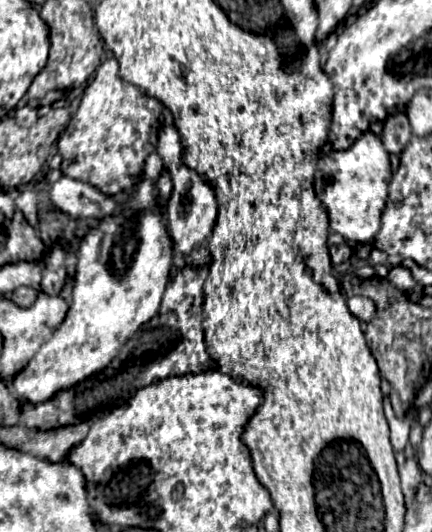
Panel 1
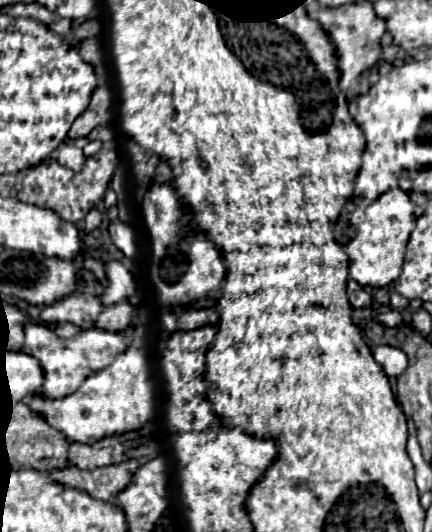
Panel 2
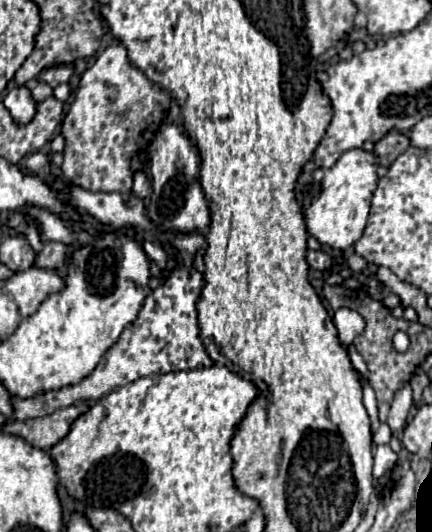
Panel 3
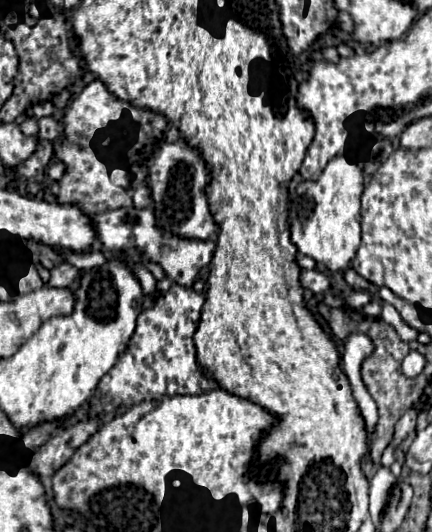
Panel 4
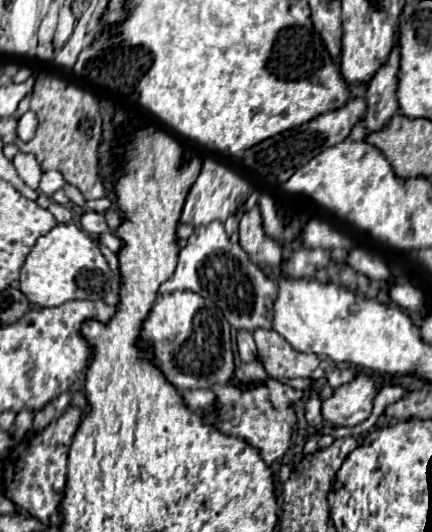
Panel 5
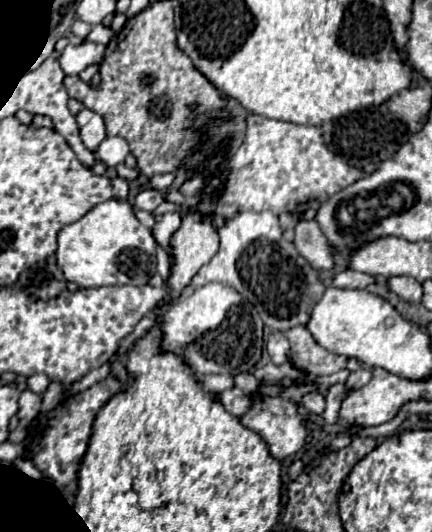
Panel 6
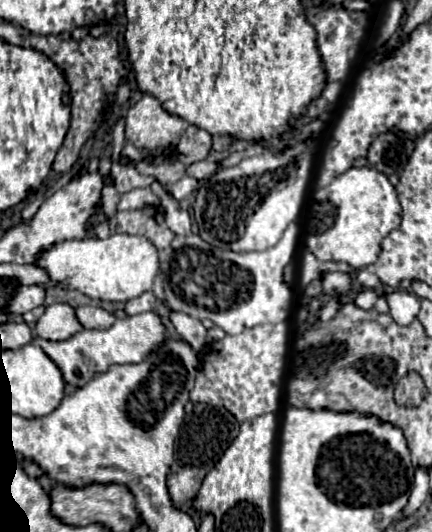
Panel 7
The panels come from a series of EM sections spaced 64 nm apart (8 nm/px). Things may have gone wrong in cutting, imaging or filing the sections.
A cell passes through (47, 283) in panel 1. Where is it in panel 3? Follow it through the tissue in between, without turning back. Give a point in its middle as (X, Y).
(53, 255)

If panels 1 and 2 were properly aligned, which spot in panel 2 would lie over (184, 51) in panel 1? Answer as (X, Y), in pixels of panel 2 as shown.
(197, 109)

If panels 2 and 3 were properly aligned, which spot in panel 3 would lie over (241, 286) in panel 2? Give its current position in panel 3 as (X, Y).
(215, 239)

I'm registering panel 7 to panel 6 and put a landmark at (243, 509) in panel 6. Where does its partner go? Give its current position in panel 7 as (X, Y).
(152, 38)

